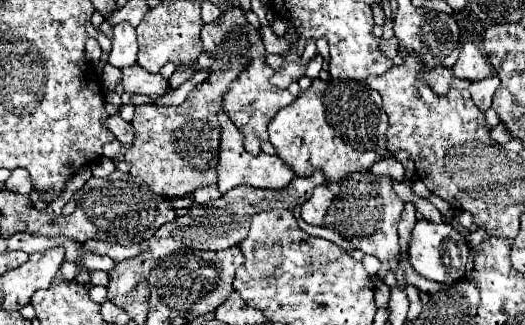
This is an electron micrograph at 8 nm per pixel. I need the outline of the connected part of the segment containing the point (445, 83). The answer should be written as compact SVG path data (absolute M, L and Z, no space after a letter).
M437 65L437 67L431 67L431 69L429 67L423 67L423 79L439 95L445 95L447 89L451 89L451 87L467 89L471 85L469 79L457 79L453 75L453 71L447 69L447 67L443 67L443 65Z

